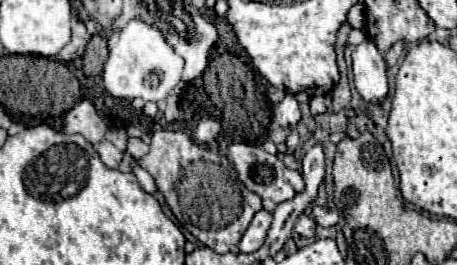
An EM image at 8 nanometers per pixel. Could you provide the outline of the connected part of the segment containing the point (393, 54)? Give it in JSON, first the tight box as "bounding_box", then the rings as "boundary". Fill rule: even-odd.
{"bounding_box":[385,41,405,67],"boundary":[[[399,41],[399,43],[395,43],[395,45],[385,53],[385,61],[387,61],[389,67],[393,67],[393,65],[399,61],[399,57],[403,55],[403,49],[405,49],[405,43]]]}

